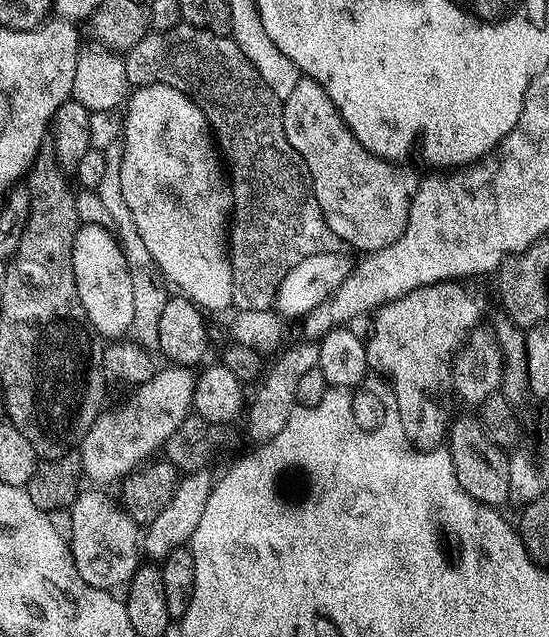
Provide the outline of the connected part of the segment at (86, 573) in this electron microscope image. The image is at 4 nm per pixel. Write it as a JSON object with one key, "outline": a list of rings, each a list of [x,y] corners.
{"outline":[[[91,487],[78,492],[76,500],[70,506],[72,515],[72,535],[69,538],[71,559],[76,563],[76,570],[85,583],[96,589],[115,591],[117,587],[126,586],[135,571],[141,565],[141,529],[128,514],[124,506],[109,497],[106,490]]]}

